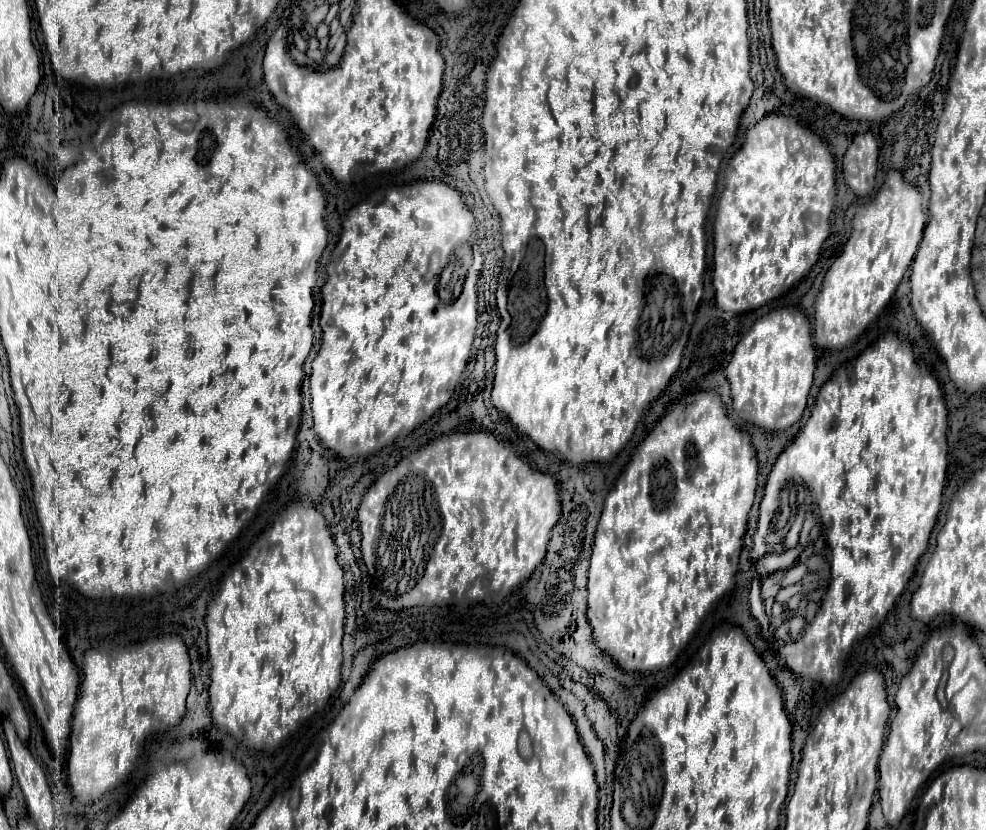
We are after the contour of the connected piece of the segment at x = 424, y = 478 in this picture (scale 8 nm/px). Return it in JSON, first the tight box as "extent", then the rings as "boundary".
{"extent":[358,431,562,611],"boundary":[[[452,431],[452,433],[444,433],[444,435],[442,435],[442,437],[438,437],[438,439],[434,439],[434,441],[430,441],[430,443],[426,443],[426,445],[424,445],[424,447],[420,447],[420,449],[418,449],[418,451],[416,451],[416,453],[412,453],[412,455],[408,455],[408,457],[406,457],[406,459],[402,459],[402,461],[400,461],[400,463],[398,463],[398,465],[396,465],[396,467],[392,467],[392,469],[390,469],[390,471],[388,471],[388,473],[384,473],[384,475],[382,475],[382,477],[380,477],[380,479],[378,479],[378,481],[376,481],[376,483],[374,483],[374,485],[372,485],[372,487],[370,487],[370,489],[368,489],[368,493],[366,493],[366,495],[364,495],[364,499],[362,499],[362,503],[360,503],[360,507],[358,507],[358,523],[360,523],[360,531],[362,531],[362,557],[364,557],[364,563],[366,563],[366,567],[368,567],[368,573],[370,573],[370,579],[372,579],[372,597],[374,597],[374,603],[378,603],[378,605],[382,605],[382,607],[386,607],[386,609],[392,609],[392,611],[400,611],[400,609],[406,609],[406,607],[420,607],[420,605],[440,605],[440,604],[445,604],[445,605],[450,605],[450,607],[452,607],[452,605],[454,605],[454,603],[463,603],[463,599],[464,599],[464,603],[466,603],[466,601],[480,601],[480,603],[484,603],[484,605],[497,605],[497,604],[488,604],[488,599],[496,599],[496,601],[502,601],[502,599],[506,599],[506,597],[508,597],[508,595],[510,595],[510,593],[512,593],[512,591],[514,591],[514,589],[516,589],[516,587],[518,587],[518,585],[522,585],[522,583],[524,583],[524,581],[526,581],[526,579],[528,579],[528,577],[530,577],[530,575],[532,575],[532,573],[534,573],[534,569],[536,569],[536,567],[538,567],[538,565],[540,565],[540,563],[542,563],[542,559],[544,559],[544,555],[546,555],[546,547],[548,547],[548,541],[550,541],[550,531],[552,531],[552,527],[554,527],[554,523],[558,523],[558,515],[560,515],[560,513],[562,513],[562,509],[560,509],[560,503],[558,503],[558,481],[556,481],[556,479],[554,479],[554,477],[552,477],[552,475],[550,475],[550,473],[542,473],[542,471],[534,471],[534,469],[532,469],[532,467],[530,467],[530,463],[528,463],[528,461],[524,461],[524,459],[522,459],[522,457],[518,457],[518,455],[516,455],[516,449],[514,449],[514,447],[512,447],[512,445],[508,445],[508,443],[504,443],[504,441],[500,441],[500,439],[498,439],[498,437],[496,437],[496,435],[492,435],[492,433],[486,433],[486,431]]]}

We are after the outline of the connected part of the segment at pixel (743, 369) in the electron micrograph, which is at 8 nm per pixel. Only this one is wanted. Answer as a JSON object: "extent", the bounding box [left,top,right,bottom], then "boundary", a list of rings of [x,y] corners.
{"extent":[726,307,816,431],"boundary":[[[784,307],[758,319],[738,341],[726,367],[734,413],[768,431],[792,427],[804,413],[816,369],[816,347],[804,313]]]}

